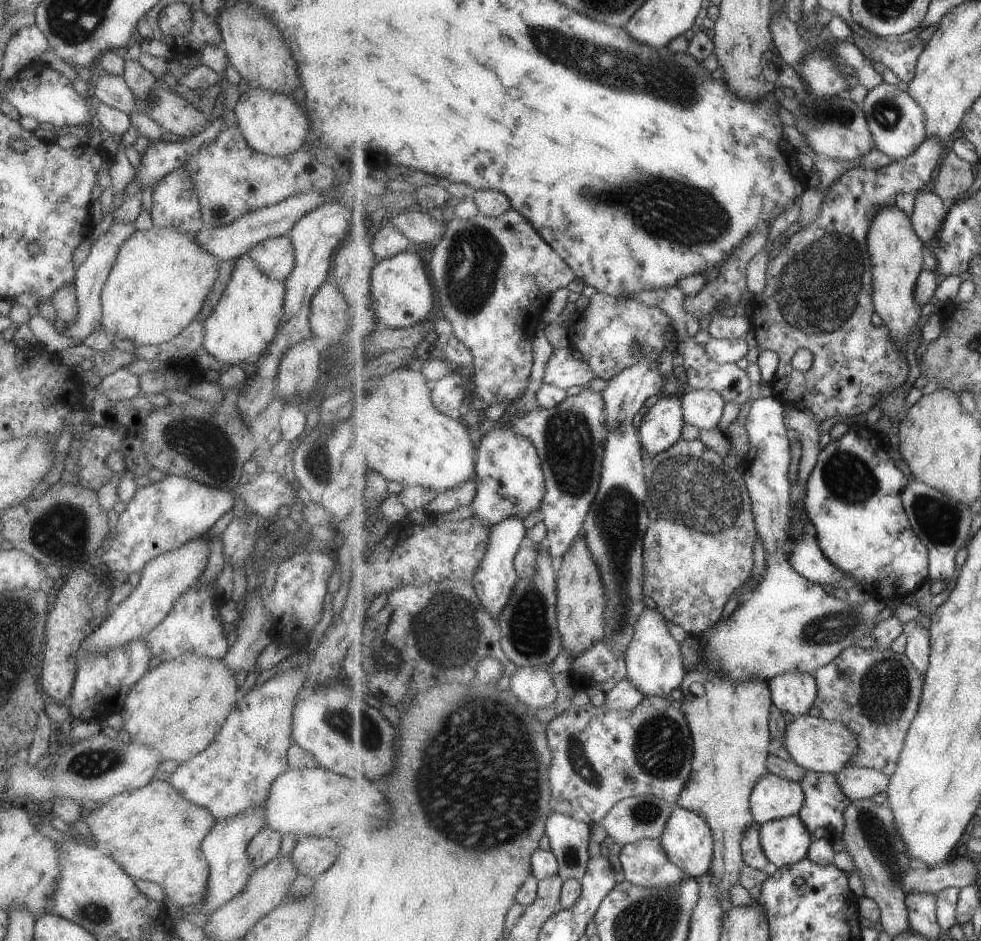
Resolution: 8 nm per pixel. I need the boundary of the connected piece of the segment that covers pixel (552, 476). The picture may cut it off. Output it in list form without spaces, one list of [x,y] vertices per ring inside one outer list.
[[[588,386],[552,410],[539,407],[526,416],[514,413],[511,417],[504,426],[512,426],[518,434],[532,438],[540,452],[548,490],[542,504],[542,516],[549,530],[545,541],[553,556],[562,558],[582,536],[586,518],[600,494],[610,435],[604,392],[596,392]]]

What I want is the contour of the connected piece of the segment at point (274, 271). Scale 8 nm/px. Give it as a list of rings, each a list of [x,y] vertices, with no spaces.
[[[290,233],[264,240],[250,250],[250,258],[266,276],[285,282],[294,270],[295,256]]]

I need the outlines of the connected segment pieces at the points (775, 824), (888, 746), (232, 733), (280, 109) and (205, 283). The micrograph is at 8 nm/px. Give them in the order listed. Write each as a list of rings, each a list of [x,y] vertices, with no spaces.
[[[790,816],[762,825],[762,843],[769,860],[785,868],[805,860],[816,840],[802,816]]]
[[[852,646],[844,650],[839,658],[821,668],[816,673],[820,696],[816,707],[821,710],[821,717],[830,722],[846,724],[858,738],[860,750],[854,754],[852,767],[869,767],[886,772],[892,777],[898,770],[898,764],[906,738],[909,738],[910,728],[917,720],[925,694],[925,682],[922,672],[914,665],[910,656],[905,652],[896,654],[889,650],[866,649]]]
[[[292,668],[274,674],[270,680],[240,697],[236,706],[230,710],[222,730],[216,734],[208,748],[182,762],[176,772],[170,774],[167,780],[170,786],[188,802],[210,810],[216,820],[234,818],[246,810],[254,810],[254,806],[264,804],[269,798],[272,782],[289,770],[287,753],[293,742],[292,718],[298,692],[306,684],[305,668]]]
[[[254,88],[242,92],[232,111],[236,124],[244,140],[252,150],[268,156],[288,156],[306,146],[306,137],[311,130],[311,123],[306,109],[302,108],[295,98],[288,94]]]
[[[174,228],[136,230],[118,250],[116,262],[110,270],[102,290],[102,327],[113,338],[128,339],[134,346],[160,345],[177,337],[202,311],[218,276],[218,258],[206,252],[190,234]]]

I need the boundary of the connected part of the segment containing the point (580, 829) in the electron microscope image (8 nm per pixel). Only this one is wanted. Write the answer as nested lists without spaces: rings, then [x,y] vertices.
[[[554,812],[547,826],[547,836],[551,840],[551,849],[558,856],[560,862],[560,876],[564,880],[582,880],[588,874],[590,860],[593,858],[591,853],[592,846],[592,826],[590,822],[582,820],[576,814],[568,812]]]

